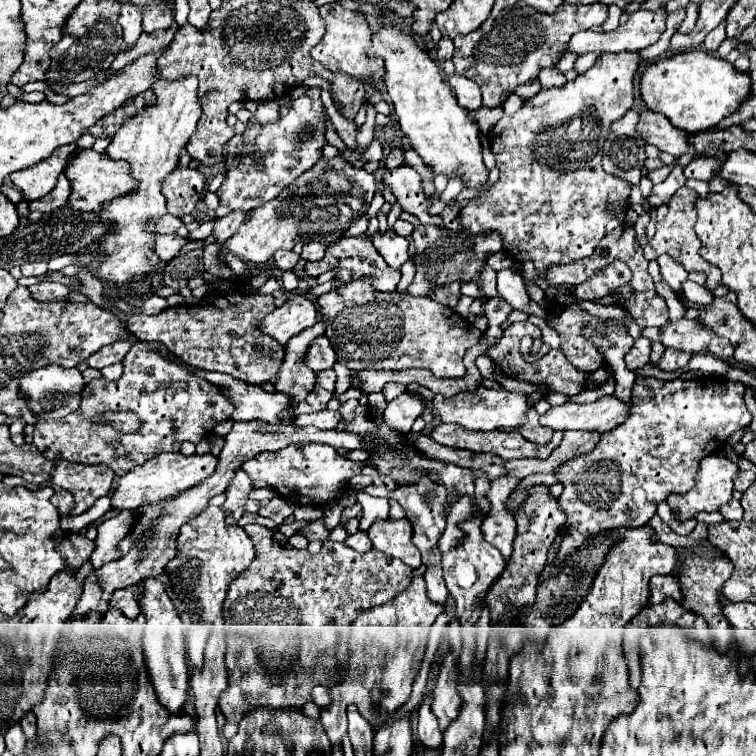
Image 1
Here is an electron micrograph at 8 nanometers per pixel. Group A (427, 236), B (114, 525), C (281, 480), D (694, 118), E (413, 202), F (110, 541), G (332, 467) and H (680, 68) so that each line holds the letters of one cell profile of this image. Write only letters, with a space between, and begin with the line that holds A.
A
B F
C G
D H
E

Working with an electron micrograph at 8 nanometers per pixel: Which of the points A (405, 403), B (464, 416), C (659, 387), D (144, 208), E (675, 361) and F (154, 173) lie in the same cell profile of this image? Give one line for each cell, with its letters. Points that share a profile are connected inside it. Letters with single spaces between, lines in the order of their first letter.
A
B
C
D F
E

